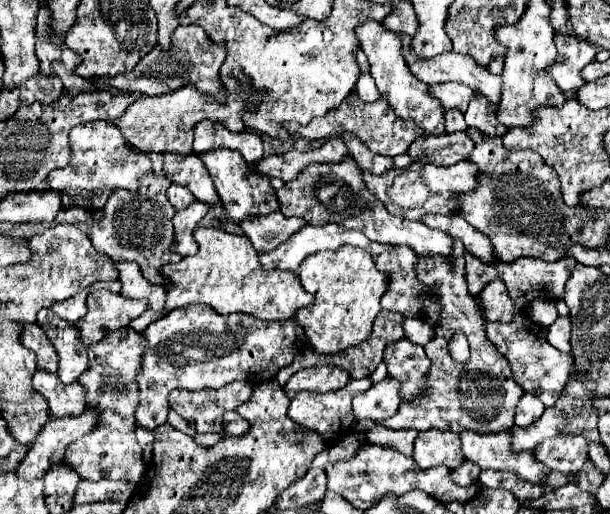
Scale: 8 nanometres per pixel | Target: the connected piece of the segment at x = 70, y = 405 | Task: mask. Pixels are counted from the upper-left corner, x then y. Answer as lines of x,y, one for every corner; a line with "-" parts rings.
37,370
33,376
33,388
49,402
51,414
57,418
81,416
87,408
87,402
85,402
87,390
77,382
63,384
59,376

